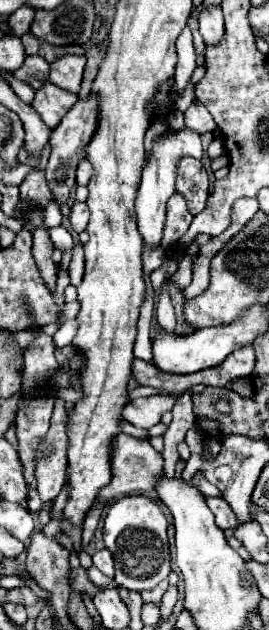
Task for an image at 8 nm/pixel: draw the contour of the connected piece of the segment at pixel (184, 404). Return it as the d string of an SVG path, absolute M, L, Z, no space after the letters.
M191 391L183 393L175 407L173 407L173 421L167 429L167 433L163 435L165 439L165 451L163 451L163 459L165 463L177 463L179 453L177 453L177 443L185 439L185 433L195 425L197 417L193 415L193 405L191 405Z

